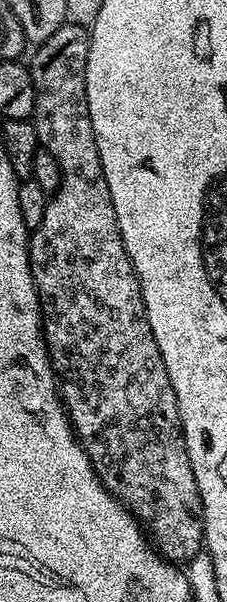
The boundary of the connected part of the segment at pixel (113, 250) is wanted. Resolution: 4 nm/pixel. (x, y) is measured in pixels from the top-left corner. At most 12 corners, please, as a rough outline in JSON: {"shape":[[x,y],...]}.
{"shape":[[71,20],[29,61],[29,238],[63,409],[168,562],[205,546]]}

